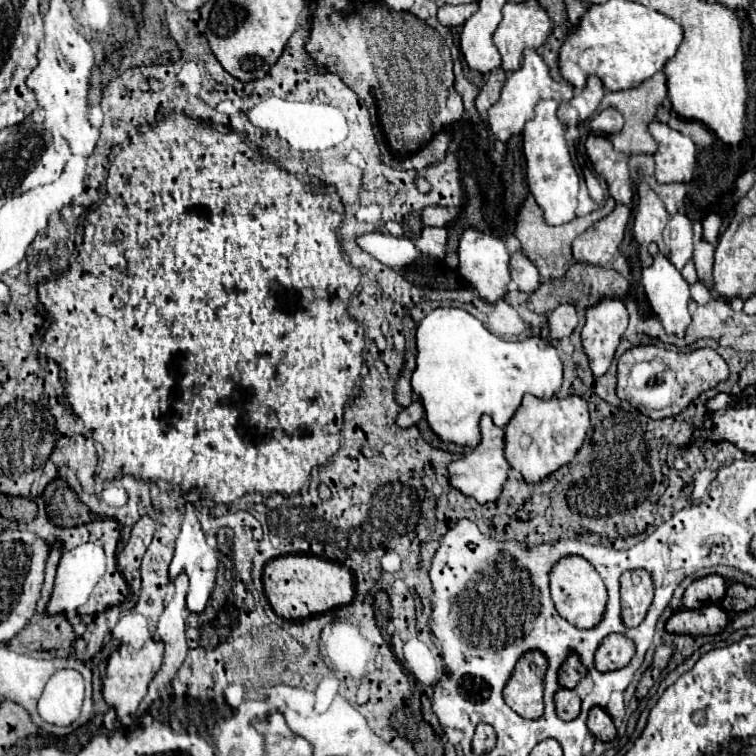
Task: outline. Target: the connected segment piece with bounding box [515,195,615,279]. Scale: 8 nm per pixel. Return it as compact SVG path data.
M529 195L519 211L519 217L517 217L517 229L515 229L515 237L521 241L521 247L523 247L523 255L537 267L537 271L545 277L545 279L557 279L557 277L563 277L565 271L569 269L569 265L573 263L573 257L571 257L571 243L573 239L583 233L587 227L591 227L593 223L597 223L599 219L607 217L611 211L615 209L615 199L609 197L605 201L605 205L585 217L575 217L573 221L561 225L561 227L551 227L545 223L543 219L543 211L541 207L537 205L535 197Z

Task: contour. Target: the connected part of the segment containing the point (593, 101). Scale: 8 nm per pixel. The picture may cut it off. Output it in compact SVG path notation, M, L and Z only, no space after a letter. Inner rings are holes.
M591 75L587 85L585 85L585 89L577 97L573 97L567 105L563 103L562 112L560 109L561 105L559 105L557 111L559 120L566 126L578 125L581 122L587 121L595 113L595 109L599 107L603 95L605 95L605 89L603 89L601 79L597 75ZM569 107L572 107L571 111Z

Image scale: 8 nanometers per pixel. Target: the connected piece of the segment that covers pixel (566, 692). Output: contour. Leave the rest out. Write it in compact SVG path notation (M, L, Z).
M559 689L555 697L557 715L563 721L573 721L581 713L581 697L571 689Z

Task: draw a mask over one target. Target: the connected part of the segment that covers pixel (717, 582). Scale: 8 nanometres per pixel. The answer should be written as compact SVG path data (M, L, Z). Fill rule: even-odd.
M707 575L703 579L693 581L685 595L683 595L683 605L687 609L699 609L703 603L715 603L725 597L727 583L721 575Z

